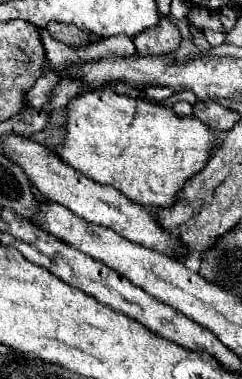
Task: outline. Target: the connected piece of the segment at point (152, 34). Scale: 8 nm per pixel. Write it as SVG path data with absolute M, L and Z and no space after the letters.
M162 16L156 28L150 28L134 38L136 56L166 56L174 52L180 44L178 28Z

